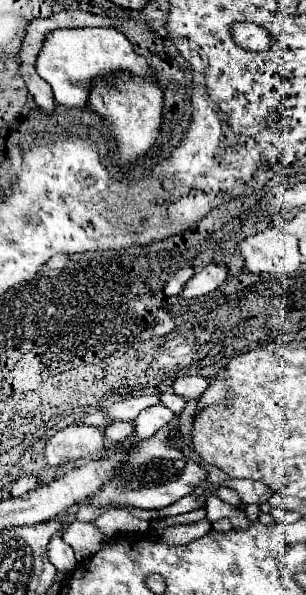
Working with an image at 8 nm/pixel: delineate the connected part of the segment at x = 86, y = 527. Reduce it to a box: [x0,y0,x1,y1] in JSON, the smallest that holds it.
[61,522,107,562]

